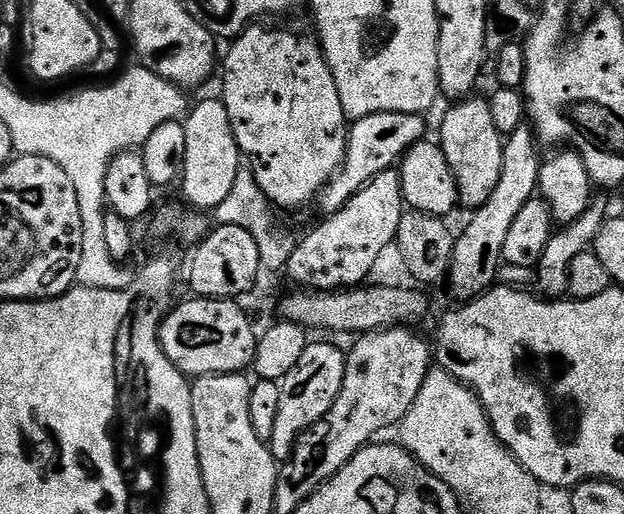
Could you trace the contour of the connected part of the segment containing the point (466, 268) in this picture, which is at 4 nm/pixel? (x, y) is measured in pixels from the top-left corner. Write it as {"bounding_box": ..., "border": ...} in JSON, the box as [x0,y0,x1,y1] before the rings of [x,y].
{"bounding_box":[447,125,543,301],"border":[[[523,125],[515,129],[504,140],[503,173],[499,173],[499,185],[495,193],[487,197],[483,206],[476,208],[469,219],[469,224],[453,240],[453,256],[447,276],[447,287],[453,290],[457,301],[468,301],[485,294],[498,282],[497,270],[503,264],[501,254],[503,244],[507,241],[507,232],[511,229],[515,217],[523,210],[523,205],[538,194],[540,169],[543,155],[537,152],[539,140],[533,133],[532,126]]]}

